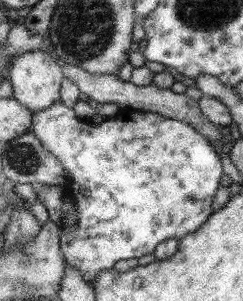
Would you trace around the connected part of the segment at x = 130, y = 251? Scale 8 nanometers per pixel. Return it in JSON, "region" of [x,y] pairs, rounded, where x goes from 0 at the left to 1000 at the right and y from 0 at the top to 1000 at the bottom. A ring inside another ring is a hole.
{"region":[[[247,329],[177,365],[136,375],[132,442],[156,458],[181,495],[193,495],[255,548],[280,578],[280,601],[259,618],[259,638],[284,651],[313,684],[313,714],[321,738],[292,767],[247,767],[251,841],[276,877],[305,884],[333,917],[366,940],[387,917],[420,897],[457,894],[481,867],[531,857],[572,857],[597,844],[621,844],[634,827],[671,801],[700,794],[745,797],[765,777],[819,761],[868,711],[868,658],[885,645],[885,625],[901,618],[901,585],[909,585],[909,538],[877,498],[877,485],[852,472],[852,455],[835,458],[831,445],[811,445],[794,422],[733,395],[700,395],[671,382],[626,375],[621,369],[560,369],[547,362],[494,365],[461,392],[436,392],[407,412],[366,412],[366,399],[325,399],[292,355],[263,349]]]}

